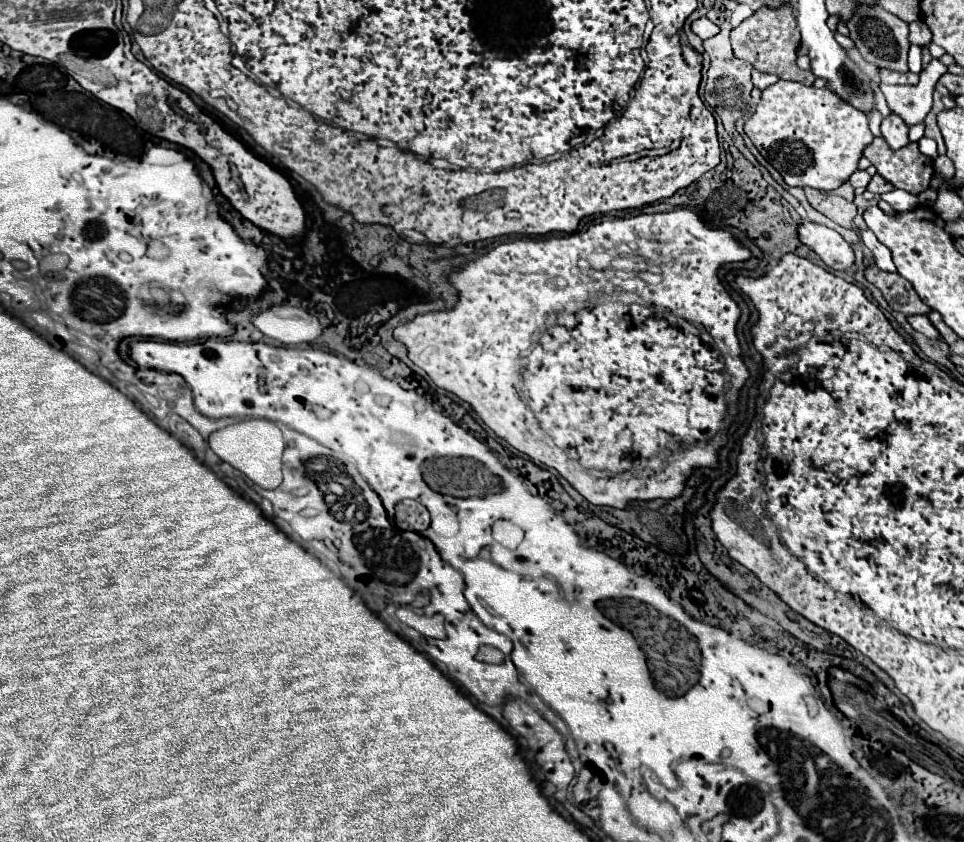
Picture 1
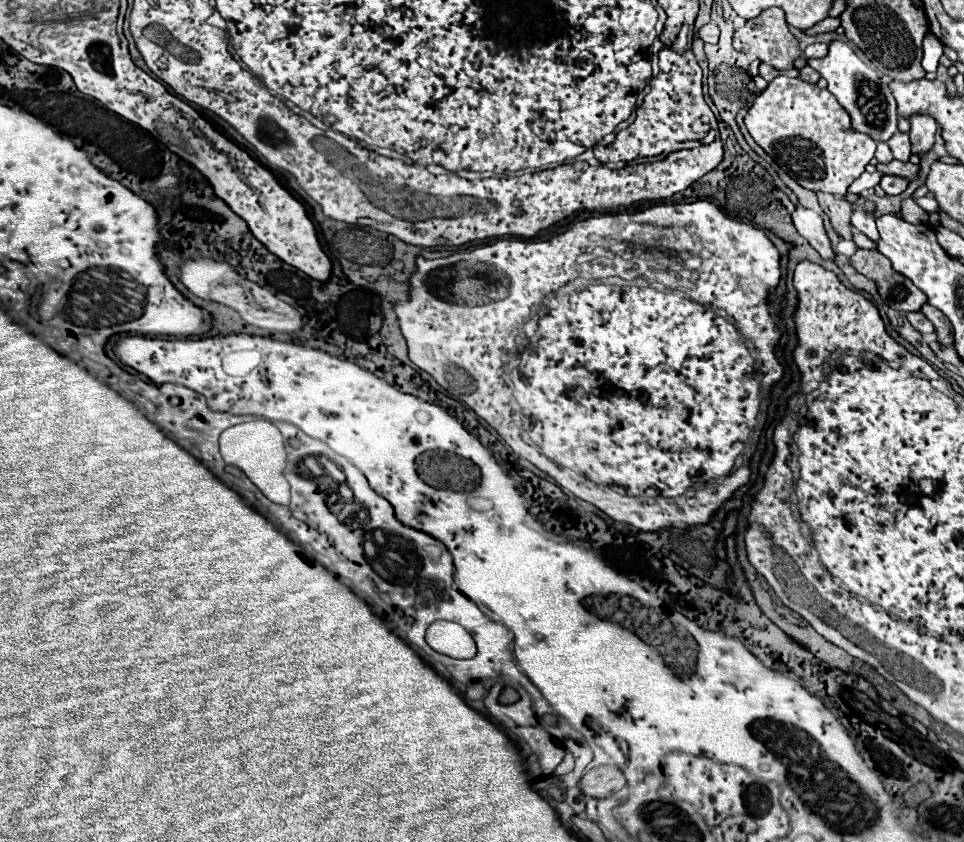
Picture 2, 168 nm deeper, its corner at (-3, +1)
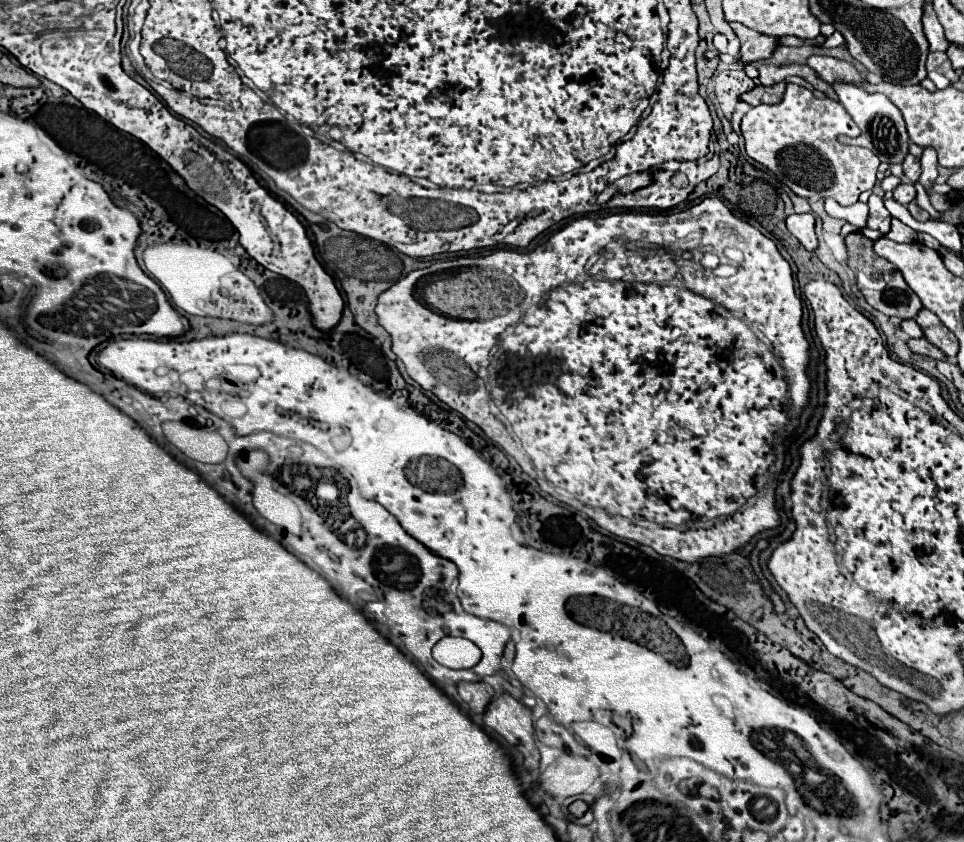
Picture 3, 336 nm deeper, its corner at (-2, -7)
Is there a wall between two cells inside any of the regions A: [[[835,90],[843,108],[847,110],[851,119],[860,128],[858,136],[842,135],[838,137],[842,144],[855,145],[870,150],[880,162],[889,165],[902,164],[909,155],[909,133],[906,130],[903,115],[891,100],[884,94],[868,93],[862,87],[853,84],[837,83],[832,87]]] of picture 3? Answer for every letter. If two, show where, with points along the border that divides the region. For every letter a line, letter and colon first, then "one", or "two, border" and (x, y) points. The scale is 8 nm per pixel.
A: one

